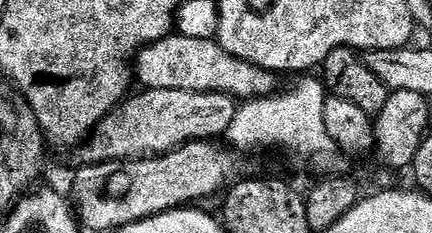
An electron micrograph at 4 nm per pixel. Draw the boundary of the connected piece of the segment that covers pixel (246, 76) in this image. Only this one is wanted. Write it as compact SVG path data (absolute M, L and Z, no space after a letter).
M180 33L147 46L135 57L135 77L144 88L180 89L183 92L221 92L239 101L265 98L274 94L276 74L253 66L227 53L216 40L195 39Z

